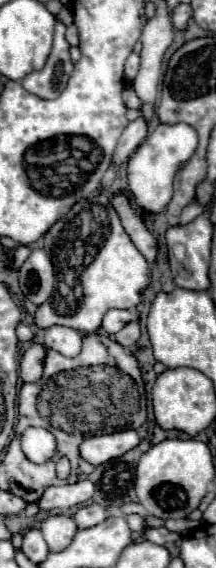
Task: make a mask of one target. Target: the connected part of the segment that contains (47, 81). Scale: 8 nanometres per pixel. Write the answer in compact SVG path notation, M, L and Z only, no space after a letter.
M55 21L55 39L49 59L43 69L33 71L21 79L21 85L33 95L41 95L41 99L55 99L67 85L69 75L73 73L73 61L69 57L69 43L65 41L65 25Z

